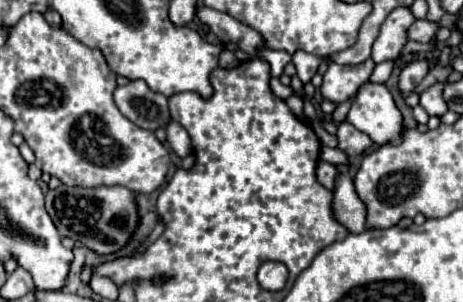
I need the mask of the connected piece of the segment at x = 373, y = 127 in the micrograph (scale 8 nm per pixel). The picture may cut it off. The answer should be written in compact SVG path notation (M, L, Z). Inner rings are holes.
M363 84L347 114L347 122L365 132L377 146L399 144L405 132L403 114L385 84Z

